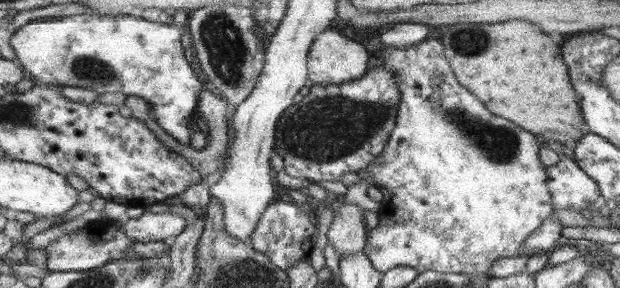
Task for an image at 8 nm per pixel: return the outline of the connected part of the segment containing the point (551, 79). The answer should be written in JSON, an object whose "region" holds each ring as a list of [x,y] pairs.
{"region":[[[514,20],[500,23],[458,23],[446,26],[441,40],[446,46],[450,67],[462,85],[468,85],[492,113],[500,113],[516,125],[546,137],[547,141],[558,141],[564,146],[574,146],[579,139],[590,133],[584,121],[579,94],[571,81],[569,65],[563,57],[557,37],[544,33],[539,26],[529,21]]]}

